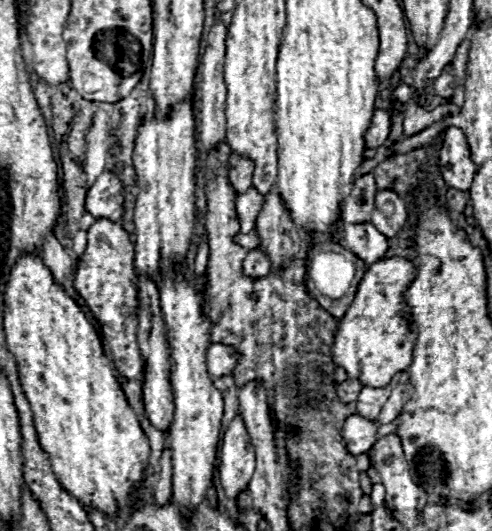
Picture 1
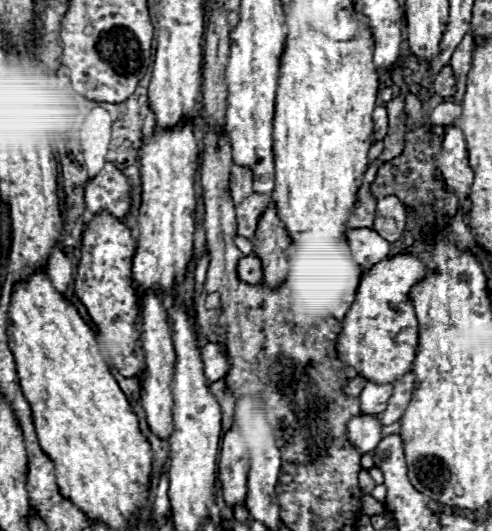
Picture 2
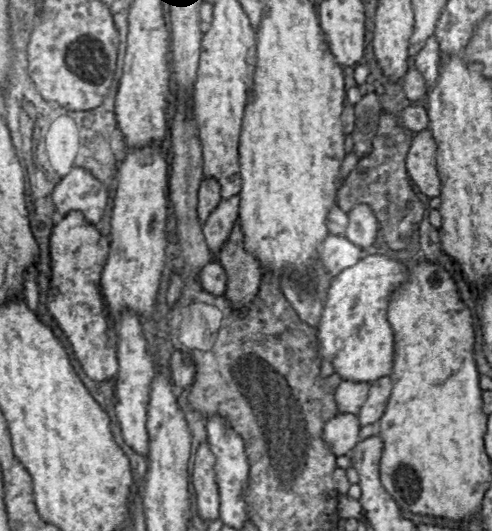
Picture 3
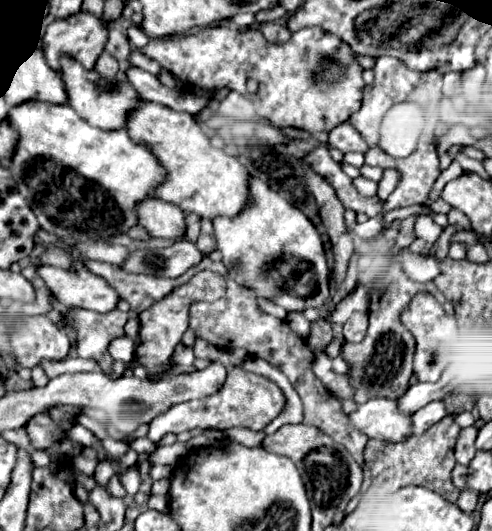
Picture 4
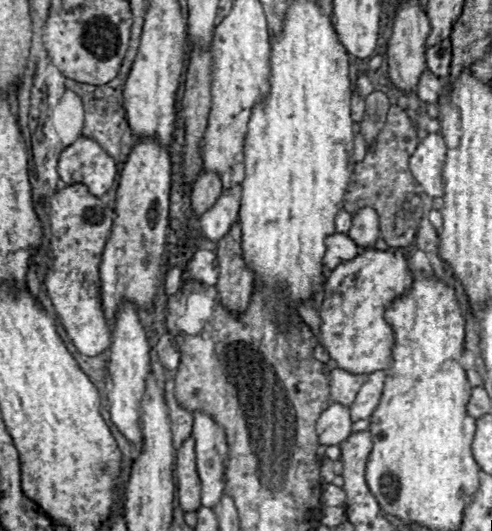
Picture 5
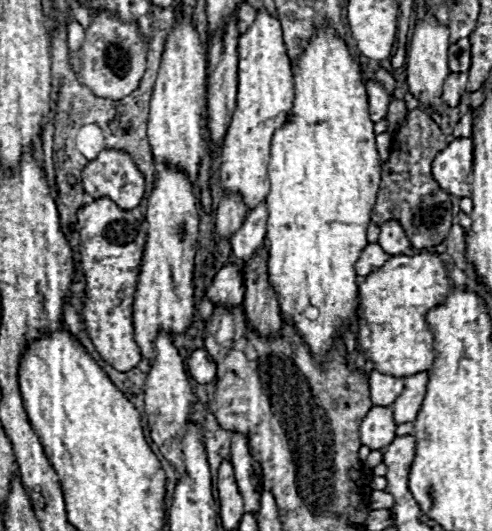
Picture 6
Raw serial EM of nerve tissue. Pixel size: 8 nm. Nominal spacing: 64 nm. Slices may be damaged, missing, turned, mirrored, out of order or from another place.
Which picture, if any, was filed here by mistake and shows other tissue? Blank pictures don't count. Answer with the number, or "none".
4

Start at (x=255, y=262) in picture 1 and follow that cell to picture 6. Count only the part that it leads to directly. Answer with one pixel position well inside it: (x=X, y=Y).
(x=229, y=289)

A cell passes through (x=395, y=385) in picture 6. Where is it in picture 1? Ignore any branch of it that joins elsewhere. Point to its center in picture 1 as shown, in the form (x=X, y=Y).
(x=370, y=403)

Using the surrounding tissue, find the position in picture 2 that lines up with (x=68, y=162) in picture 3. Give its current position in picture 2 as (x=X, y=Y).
(x=99, y=154)

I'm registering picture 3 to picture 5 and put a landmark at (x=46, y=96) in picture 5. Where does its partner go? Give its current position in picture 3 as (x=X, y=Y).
(x=37, y=124)

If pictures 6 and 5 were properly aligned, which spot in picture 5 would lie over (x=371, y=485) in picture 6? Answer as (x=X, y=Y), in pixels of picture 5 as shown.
(x=329, y=480)

